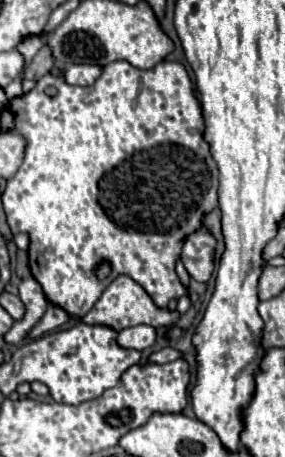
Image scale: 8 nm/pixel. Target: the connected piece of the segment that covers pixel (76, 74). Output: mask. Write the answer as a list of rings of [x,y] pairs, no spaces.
[[[70,65],[64,73],[64,81],[68,85],[92,85],[102,73],[102,67],[98,65]]]

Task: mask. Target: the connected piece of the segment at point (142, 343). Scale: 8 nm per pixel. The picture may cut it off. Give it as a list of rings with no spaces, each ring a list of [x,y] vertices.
[[[136,325],[130,329],[122,329],[118,333],[118,345],[126,349],[136,349],[142,351],[150,347],[156,341],[156,329],[150,325]]]

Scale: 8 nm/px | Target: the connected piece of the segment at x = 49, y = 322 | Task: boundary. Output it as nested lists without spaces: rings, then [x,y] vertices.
[[[48,303],[48,309],[46,309],[44,317],[32,327],[32,331],[28,333],[26,339],[36,339],[36,337],[40,337],[40,335],[44,335],[44,333],[48,333],[48,331],[58,329],[60,325],[64,325],[64,323],[68,323],[68,321],[70,321],[70,315],[68,315],[62,307]]]

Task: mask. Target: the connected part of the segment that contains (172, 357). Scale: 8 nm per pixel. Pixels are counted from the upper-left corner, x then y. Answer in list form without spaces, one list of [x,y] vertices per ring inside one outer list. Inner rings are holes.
[[[166,347],[160,351],[152,353],[148,358],[148,363],[166,364],[181,358],[182,354],[174,348]]]

